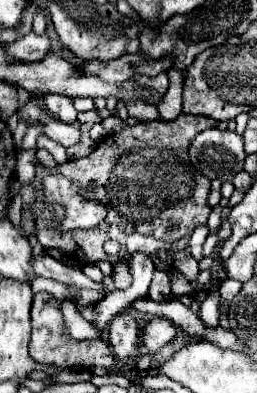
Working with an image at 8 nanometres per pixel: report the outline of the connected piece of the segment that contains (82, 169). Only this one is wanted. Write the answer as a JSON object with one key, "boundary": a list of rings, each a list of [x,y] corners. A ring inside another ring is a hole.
{"boundary":[[[179,115],[171,121],[145,121],[139,125],[127,125],[121,133],[107,135],[97,143],[97,147],[91,151],[91,155],[75,161],[67,161],[59,165],[55,171],[61,175],[71,177],[73,181],[81,183],[83,189],[89,185],[93,187],[95,199],[107,205],[109,213],[105,221],[91,229],[91,233],[99,239],[117,239],[121,233],[141,233],[141,235],[153,235],[155,239],[165,237],[165,231],[171,223],[185,221],[185,217],[193,217],[193,221],[201,221],[201,213],[205,213],[207,205],[207,195],[209,195],[209,185],[211,181],[201,175],[189,161],[189,143],[191,139],[203,131],[215,125],[215,119],[205,117],[205,115]]]}

